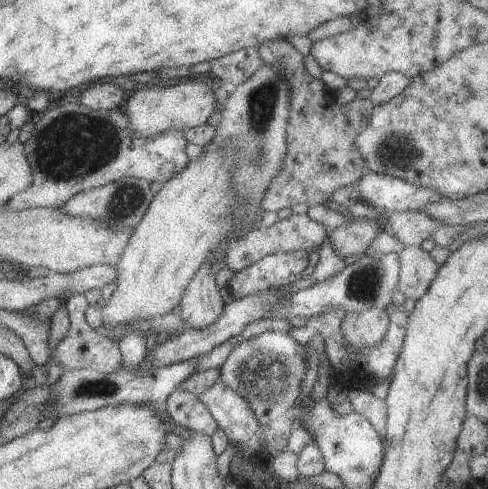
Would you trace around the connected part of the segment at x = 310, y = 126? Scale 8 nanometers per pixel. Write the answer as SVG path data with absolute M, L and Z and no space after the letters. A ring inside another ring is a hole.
M275 39L274 41L259 45L257 50L265 65L274 67L280 72L281 76L284 75L284 79L288 83L290 106L287 124L285 125L286 151L283 155L280 169L277 171L277 174L274 174L267 190L263 193L260 209L263 212L265 210L277 212L281 208L293 208L295 204L299 203L303 203L307 207L317 204L325 206L325 202L331 200L334 190L355 184L361 178L363 172L366 172L365 161L357 152L354 140L369 124L374 105L367 98L355 99L345 104L345 106L341 106L341 118L331 118L333 100L327 102L325 88L323 88L324 84L321 79L313 78L307 73L303 67L301 54L291 43L286 39Z

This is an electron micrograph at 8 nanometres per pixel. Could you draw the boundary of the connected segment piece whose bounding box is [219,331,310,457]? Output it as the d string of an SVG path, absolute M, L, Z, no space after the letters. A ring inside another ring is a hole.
M265 331L255 333L233 346L219 368L219 380L229 390L244 398L254 412L266 442L265 454L269 457L287 450L287 438L295 428L294 420L301 408L309 404L309 398L300 398L299 394L299 382L307 372L305 353L304 345L298 343L288 332Z

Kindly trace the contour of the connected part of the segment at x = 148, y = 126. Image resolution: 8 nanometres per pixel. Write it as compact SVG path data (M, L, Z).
M193 78L174 86L160 87L146 84L133 94L130 93L131 96L124 100L123 112L128 118L130 129L138 137L151 138L169 129L182 131L189 127L202 125L211 116L211 112L217 112L219 105L213 95L214 89L203 82L193 81Z

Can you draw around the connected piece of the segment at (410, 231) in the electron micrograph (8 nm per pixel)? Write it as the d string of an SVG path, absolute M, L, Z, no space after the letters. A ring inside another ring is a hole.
M388 211L384 214L384 220L388 232L405 246L419 247L423 240L430 238L433 230L442 226L423 211Z

